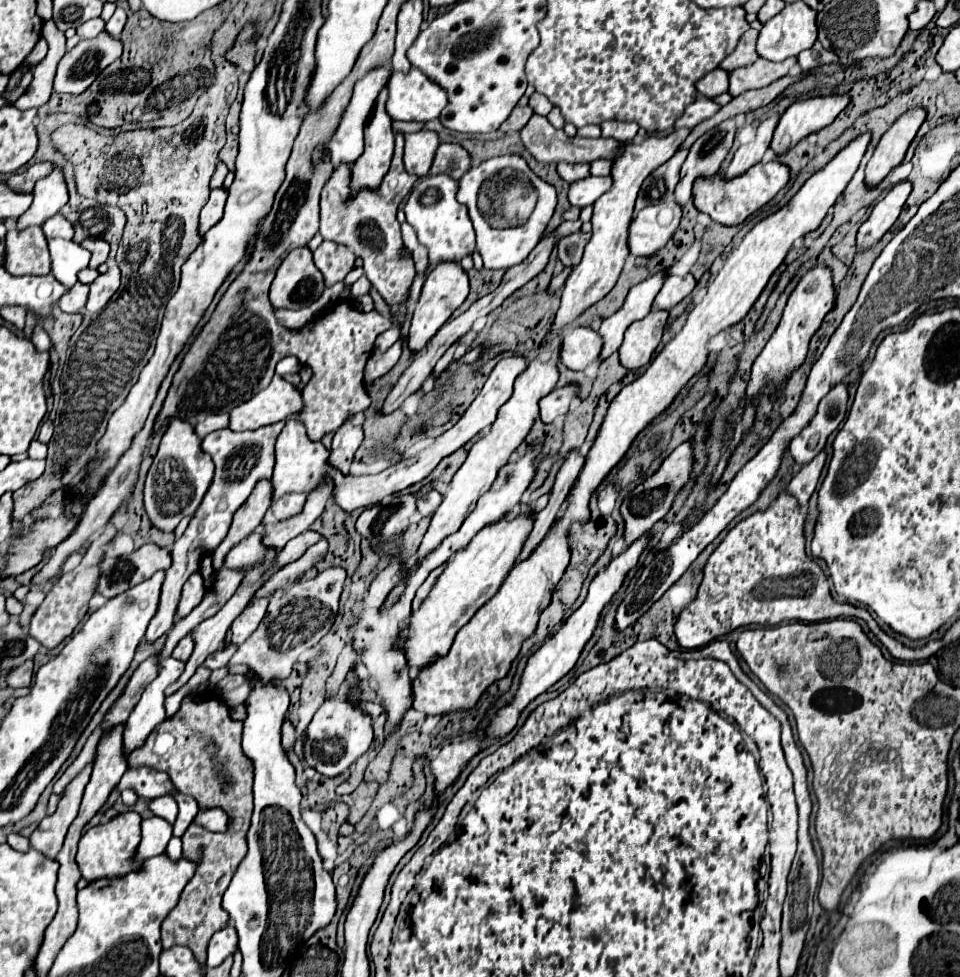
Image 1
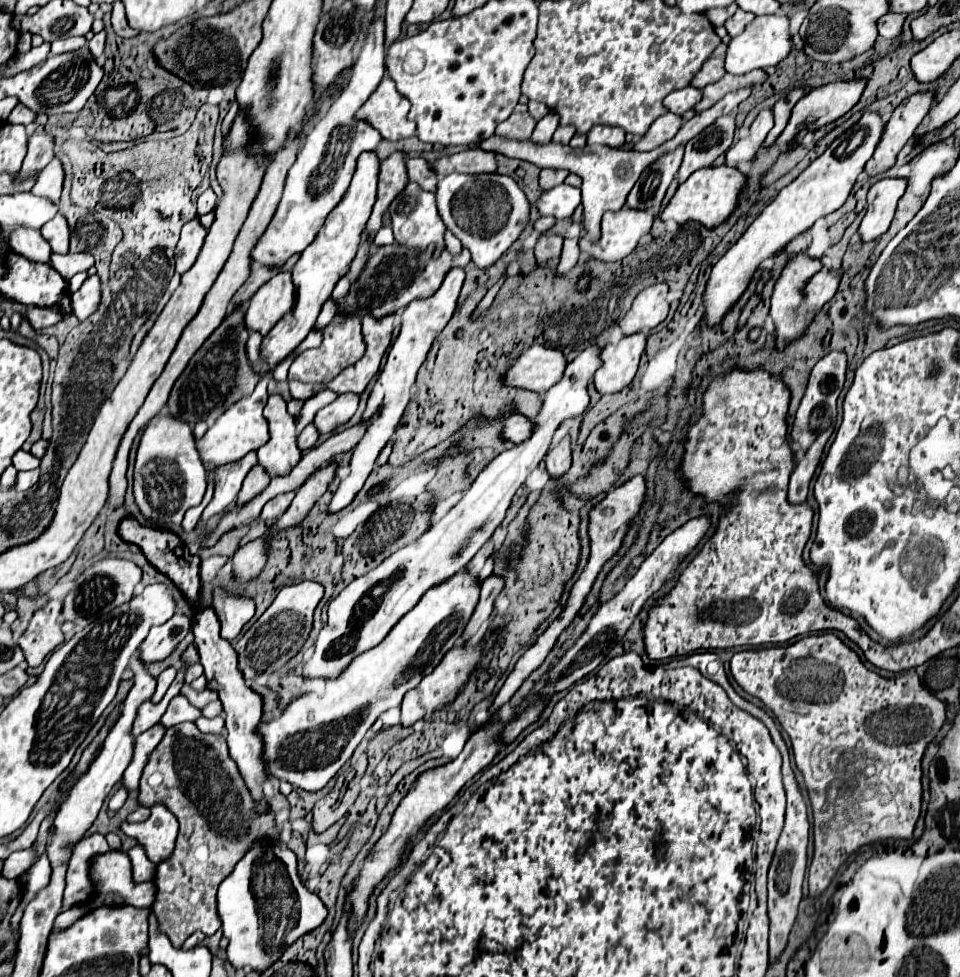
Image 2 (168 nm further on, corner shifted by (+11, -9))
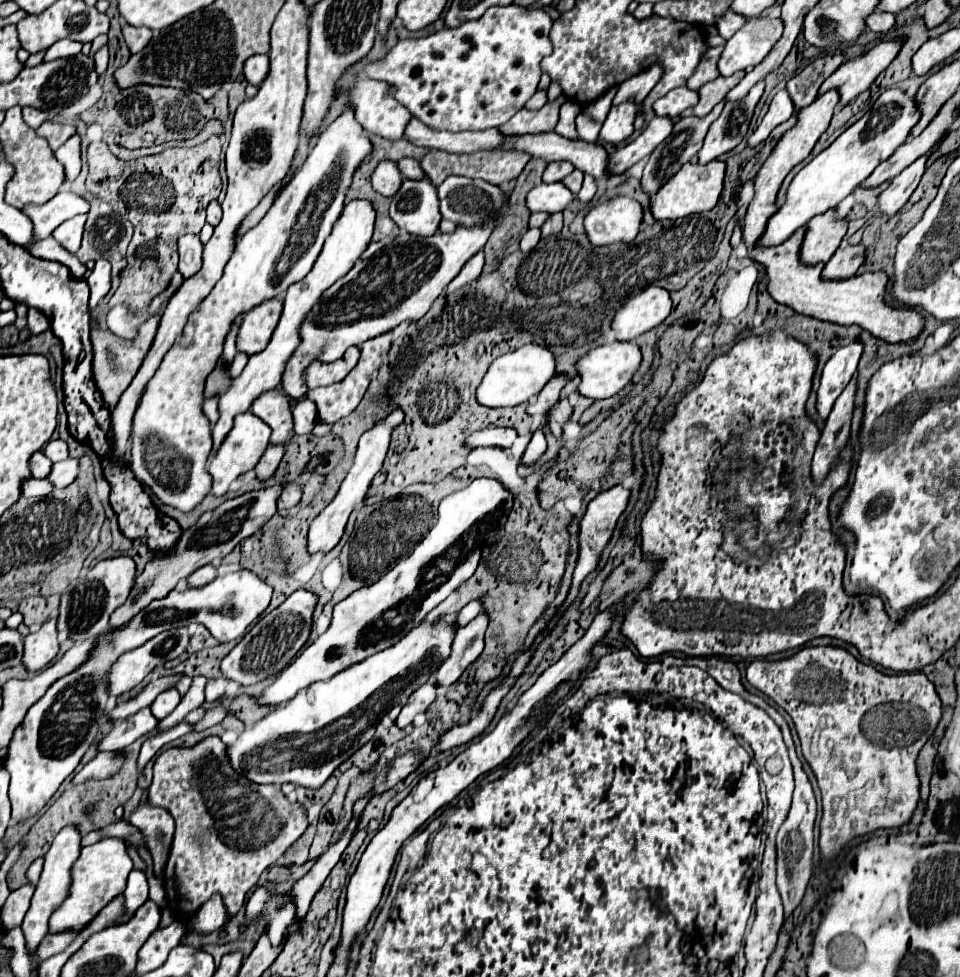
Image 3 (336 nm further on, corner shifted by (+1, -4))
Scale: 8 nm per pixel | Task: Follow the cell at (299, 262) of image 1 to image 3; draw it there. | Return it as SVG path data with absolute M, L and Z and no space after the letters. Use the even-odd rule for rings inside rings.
M277 297L263 301L255 309L247 311L243 315L243 325L237 335L237 349L245 351L247 355L259 353L269 343L271 333L279 323L281 311L283 311L283 301Z

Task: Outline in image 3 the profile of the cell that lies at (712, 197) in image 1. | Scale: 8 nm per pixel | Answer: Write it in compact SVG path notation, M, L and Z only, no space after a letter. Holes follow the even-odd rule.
M711 161L707 165L687 163L671 181L667 181L657 191L657 195L651 197L651 207L653 207L655 219L659 219L659 221L679 219L679 217L687 217L687 215L693 215L693 213L711 211L719 203L719 197L723 193L725 167L727 167L725 161Z

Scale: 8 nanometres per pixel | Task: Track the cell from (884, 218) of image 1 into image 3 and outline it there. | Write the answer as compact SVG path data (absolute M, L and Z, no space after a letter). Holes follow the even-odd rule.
M919 157L911 167L903 169L903 173L899 173L889 187L879 195L879 207L881 213L885 213L887 217L893 217L913 195L915 187L919 185L923 173L925 173L925 161L927 157Z

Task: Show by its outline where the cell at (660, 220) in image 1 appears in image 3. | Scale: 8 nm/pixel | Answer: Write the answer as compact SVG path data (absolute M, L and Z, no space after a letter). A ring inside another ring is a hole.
M615 197L593 207L585 217L589 241L597 247L611 243L631 243L643 223L643 207L629 197Z

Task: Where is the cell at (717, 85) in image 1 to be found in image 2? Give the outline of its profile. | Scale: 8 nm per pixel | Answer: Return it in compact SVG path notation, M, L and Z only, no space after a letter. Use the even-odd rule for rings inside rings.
M687 86L687 88L675 90L669 96L665 96L665 108L673 114L683 114L691 110L699 100L701 100L701 90Z

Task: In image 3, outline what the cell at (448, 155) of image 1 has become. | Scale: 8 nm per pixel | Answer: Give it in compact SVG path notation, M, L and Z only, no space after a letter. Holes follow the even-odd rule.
M407 157L407 159L401 159L397 165L399 165L403 177L407 177L407 179L423 179L423 177L427 177L425 171L421 169L421 163L417 159Z

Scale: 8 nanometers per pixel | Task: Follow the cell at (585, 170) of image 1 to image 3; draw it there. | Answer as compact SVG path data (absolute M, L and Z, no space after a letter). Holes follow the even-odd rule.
M561 161L561 163L549 163L547 169L545 169L545 173L543 173L543 181L545 181L545 183L563 181L573 169L575 169L575 167L573 167L571 163L565 163L565 161Z

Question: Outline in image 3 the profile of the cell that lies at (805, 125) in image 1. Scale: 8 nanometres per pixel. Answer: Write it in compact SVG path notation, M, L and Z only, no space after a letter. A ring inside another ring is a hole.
M903 39L883 41L883 43L875 45L871 51L867 51L865 55L843 63L829 79L825 79L825 83L819 87L817 95L837 89L841 105L853 103L863 91L867 91L875 83L875 79L883 73L883 69L887 69L891 65L891 61L899 53L901 43L903 43Z

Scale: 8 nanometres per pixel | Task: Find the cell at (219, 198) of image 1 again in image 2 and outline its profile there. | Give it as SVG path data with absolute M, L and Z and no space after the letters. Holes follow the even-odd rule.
M193 218L183 226L181 238L175 248L175 270L179 274L187 272L193 266L193 262L197 260L205 234L207 234L207 230L199 224L199 218Z

